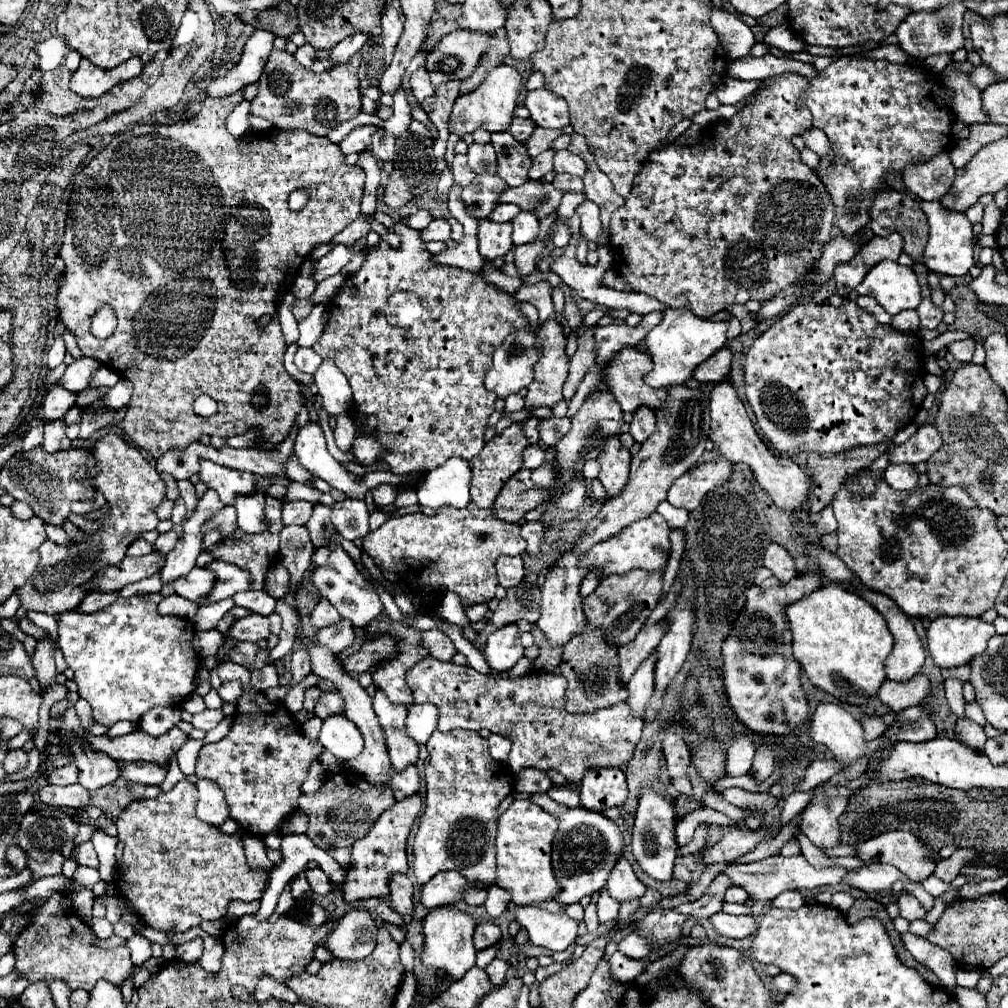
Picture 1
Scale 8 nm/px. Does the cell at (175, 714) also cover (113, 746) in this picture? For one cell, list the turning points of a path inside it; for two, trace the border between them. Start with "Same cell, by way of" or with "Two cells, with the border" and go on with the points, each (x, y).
Two cells, with the border (137, 727), (146, 734), (160, 737), (177, 726)

